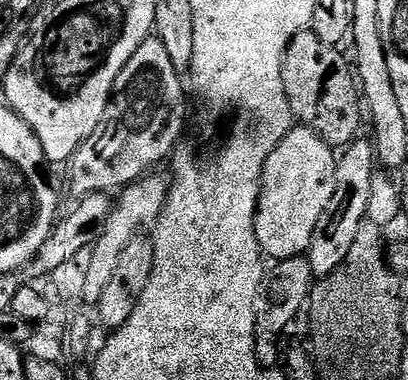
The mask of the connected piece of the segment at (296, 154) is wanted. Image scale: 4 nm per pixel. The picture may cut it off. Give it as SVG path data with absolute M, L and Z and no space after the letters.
M295 127L268 155L266 166L262 172L262 183L258 194L258 210L254 216L256 223L256 239L267 258L274 257L275 262L286 261L291 257L301 257L309 250L312 235L316 231L316 223L320 223L320 215L332 203L332 195L336 187L335 150L320 135L305 127Z

